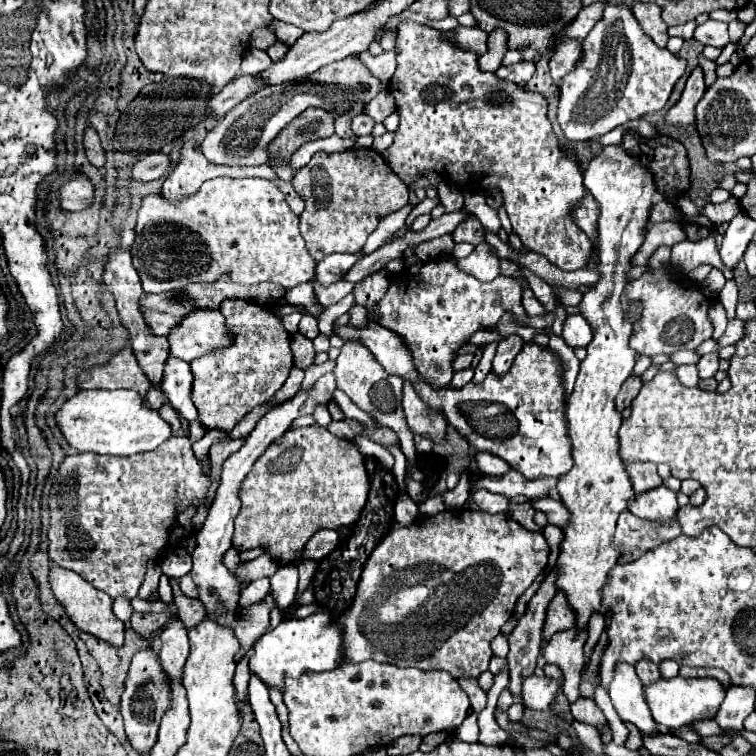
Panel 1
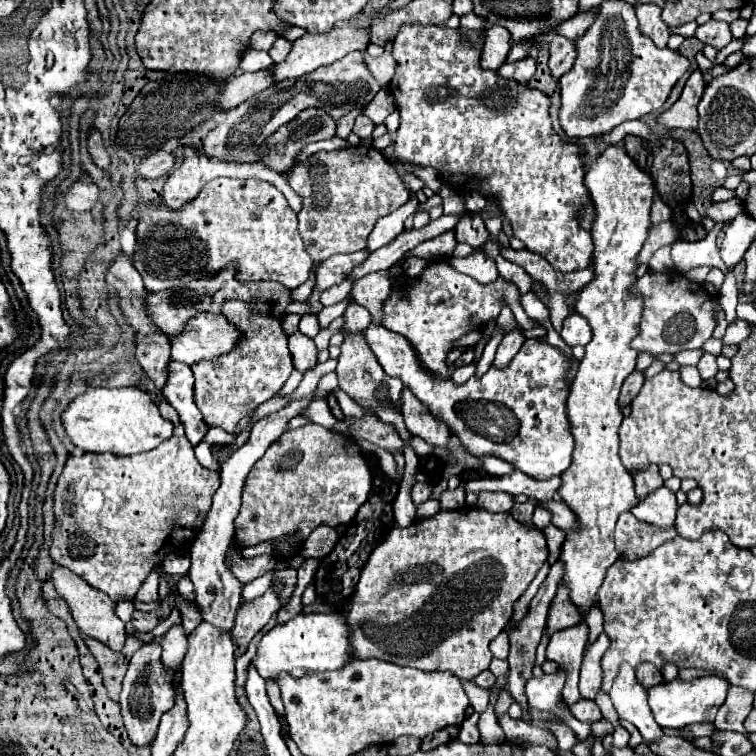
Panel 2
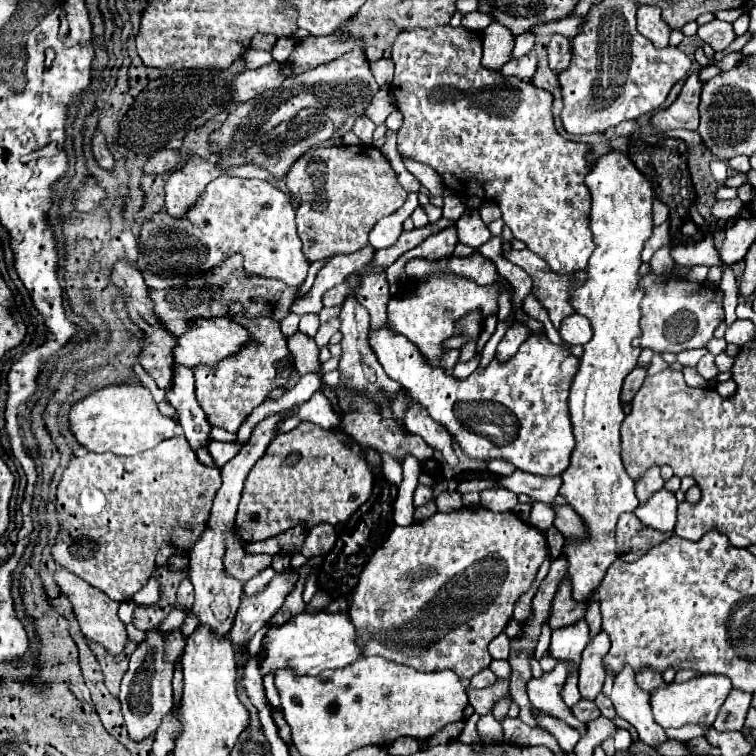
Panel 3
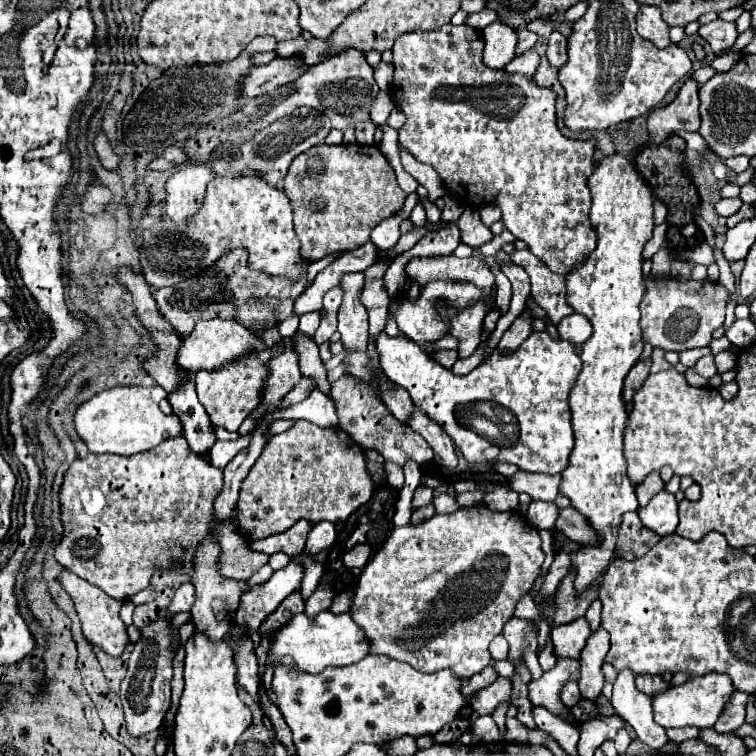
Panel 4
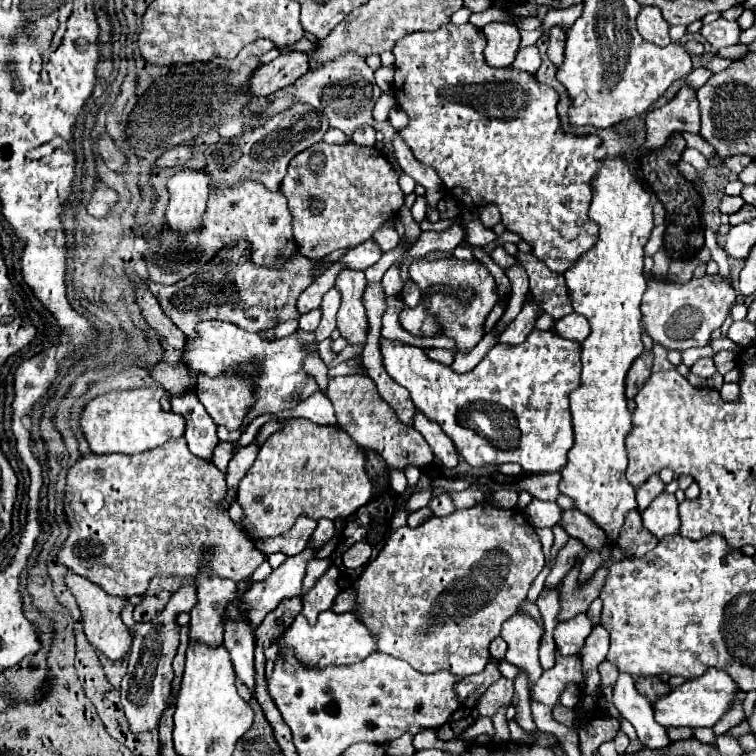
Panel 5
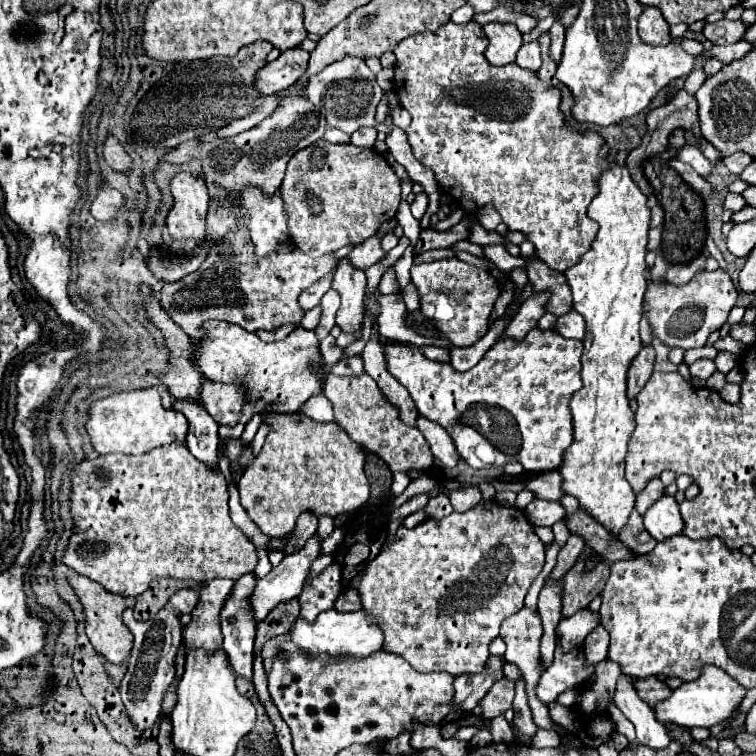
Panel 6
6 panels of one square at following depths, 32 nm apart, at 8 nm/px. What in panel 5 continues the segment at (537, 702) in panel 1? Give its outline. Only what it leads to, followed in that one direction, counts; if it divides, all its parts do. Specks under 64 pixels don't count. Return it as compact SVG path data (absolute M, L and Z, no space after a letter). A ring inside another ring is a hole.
M556 654L554 668L546 670L538 682L532 684L532 700L556 708L560 706L560 692L570 684L582 682L582 662L578 656L560 656Z

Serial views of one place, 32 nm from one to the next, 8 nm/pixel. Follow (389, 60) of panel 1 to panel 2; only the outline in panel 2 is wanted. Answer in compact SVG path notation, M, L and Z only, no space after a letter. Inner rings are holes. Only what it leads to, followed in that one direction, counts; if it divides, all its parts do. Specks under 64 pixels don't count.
M364 52L364 62L368 66L368 70L372 72L372 76L386 88L394 76L394 68L396 68L396 62L394 62L394 56L392 52L384 52L382 56L378 58L372 58Z

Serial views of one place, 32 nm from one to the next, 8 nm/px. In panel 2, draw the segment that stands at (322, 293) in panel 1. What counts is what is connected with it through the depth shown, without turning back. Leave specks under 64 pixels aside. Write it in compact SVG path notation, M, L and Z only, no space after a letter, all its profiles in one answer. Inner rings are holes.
M342 280L340 284L324 290L320 294L320 302L322 302L322 306L332 306L332 304L344 300L350 294L350 290L352 290L352 282L350 280Z

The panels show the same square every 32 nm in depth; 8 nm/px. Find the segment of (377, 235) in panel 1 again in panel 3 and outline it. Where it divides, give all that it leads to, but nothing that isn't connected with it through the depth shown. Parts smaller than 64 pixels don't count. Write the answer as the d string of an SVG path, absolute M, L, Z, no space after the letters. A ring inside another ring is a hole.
M410 193L408 200L404 202L404 206L402 206L400 210L396 210L394 214L390 214L390 216L378 220L376 226L372 228L370 246L372 246L374 250L392 246L392 244L396 242L396 238L400 236L400 232L402 232L402 224L404 224L404 220L416 210L416 206L418 206L418 194Z

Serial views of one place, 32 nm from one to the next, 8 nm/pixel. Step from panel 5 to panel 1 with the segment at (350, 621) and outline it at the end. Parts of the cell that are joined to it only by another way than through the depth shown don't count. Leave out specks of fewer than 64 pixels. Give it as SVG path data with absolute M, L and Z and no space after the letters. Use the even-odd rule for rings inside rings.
M318 612L302 620L284 620L256 642L254 654L250 656L250 672L256 674L268 688L278 688L284 692L286 674L290 678L298 678L308 672L324 672L340 666L340 648L340 626L332 620L332 616Z

